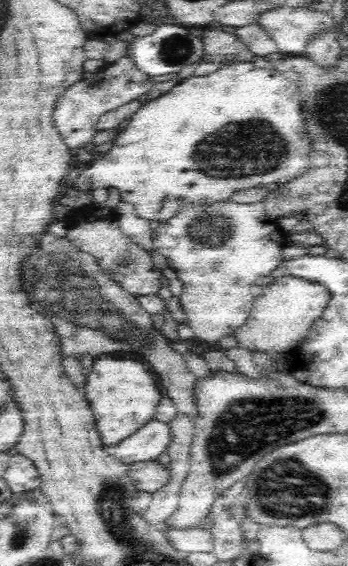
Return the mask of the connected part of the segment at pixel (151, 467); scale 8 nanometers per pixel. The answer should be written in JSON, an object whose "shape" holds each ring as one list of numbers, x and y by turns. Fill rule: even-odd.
{"shape":[[158,461,133,463,127,466,128,476,135,484,136,490,154,494,170,480,169,469]]}

